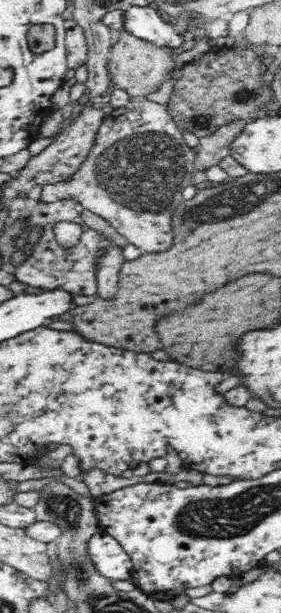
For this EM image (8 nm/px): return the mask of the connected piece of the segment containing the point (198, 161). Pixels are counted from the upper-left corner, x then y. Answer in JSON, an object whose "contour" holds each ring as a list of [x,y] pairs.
{"contour":[[[244,120],[228,123],[214,134],[199,138],[198,155],[195,157],[195,170],[208,170],[212,166],[219,166],[220,162],[231,155],[231,144],[235,137],[242,132]]]}

